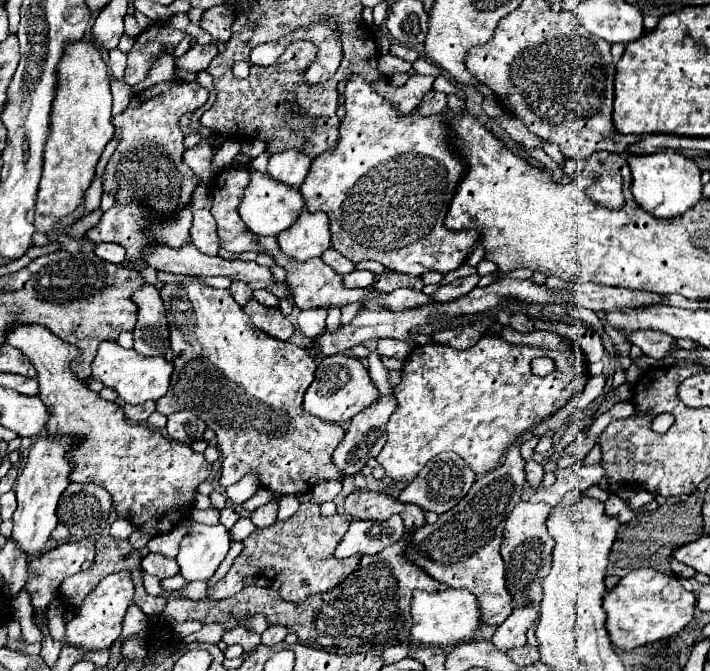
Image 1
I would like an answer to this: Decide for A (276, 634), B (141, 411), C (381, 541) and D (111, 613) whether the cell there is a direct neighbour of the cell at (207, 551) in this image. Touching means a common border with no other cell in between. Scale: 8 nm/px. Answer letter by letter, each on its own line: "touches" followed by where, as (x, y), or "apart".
A: apart
B: apart
C: apart
D: apart

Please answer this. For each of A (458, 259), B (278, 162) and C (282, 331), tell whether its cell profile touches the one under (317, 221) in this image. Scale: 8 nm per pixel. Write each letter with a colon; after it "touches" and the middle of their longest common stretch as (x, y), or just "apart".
A: touches (328, 220)
B: apart
C: apart

